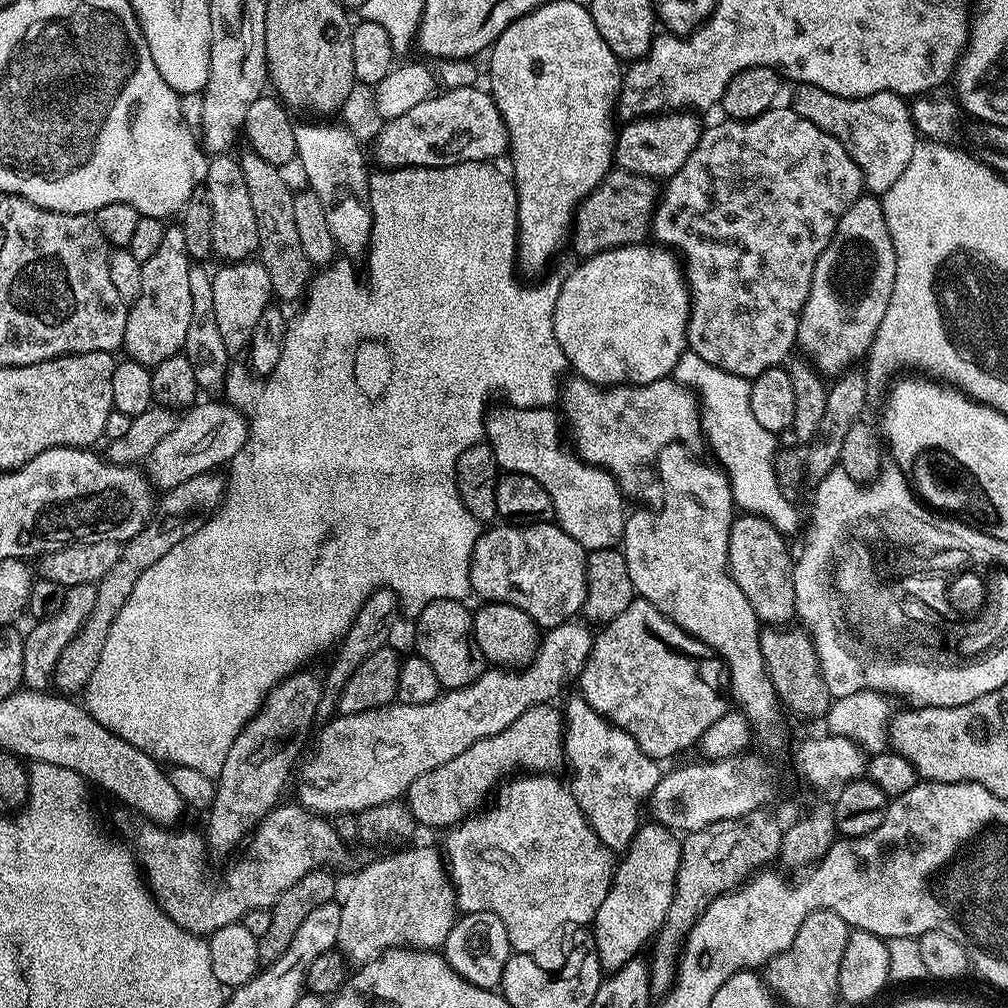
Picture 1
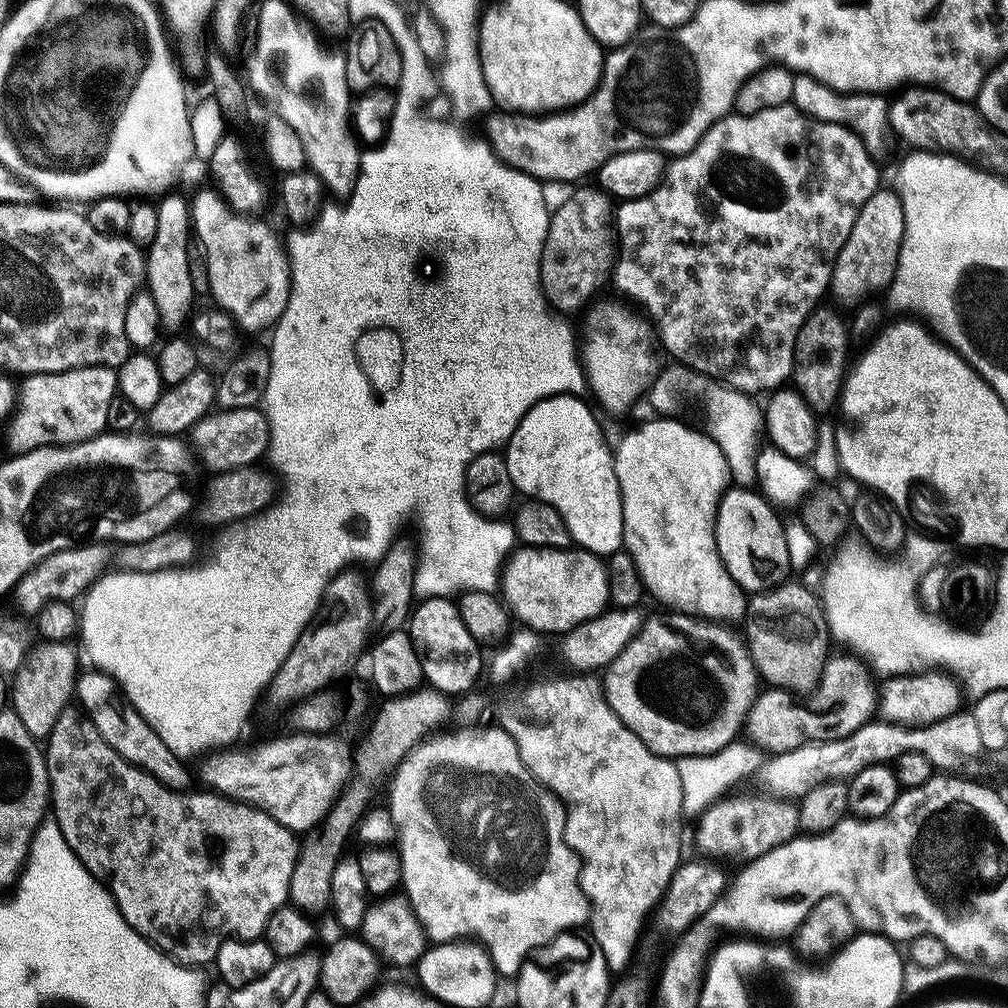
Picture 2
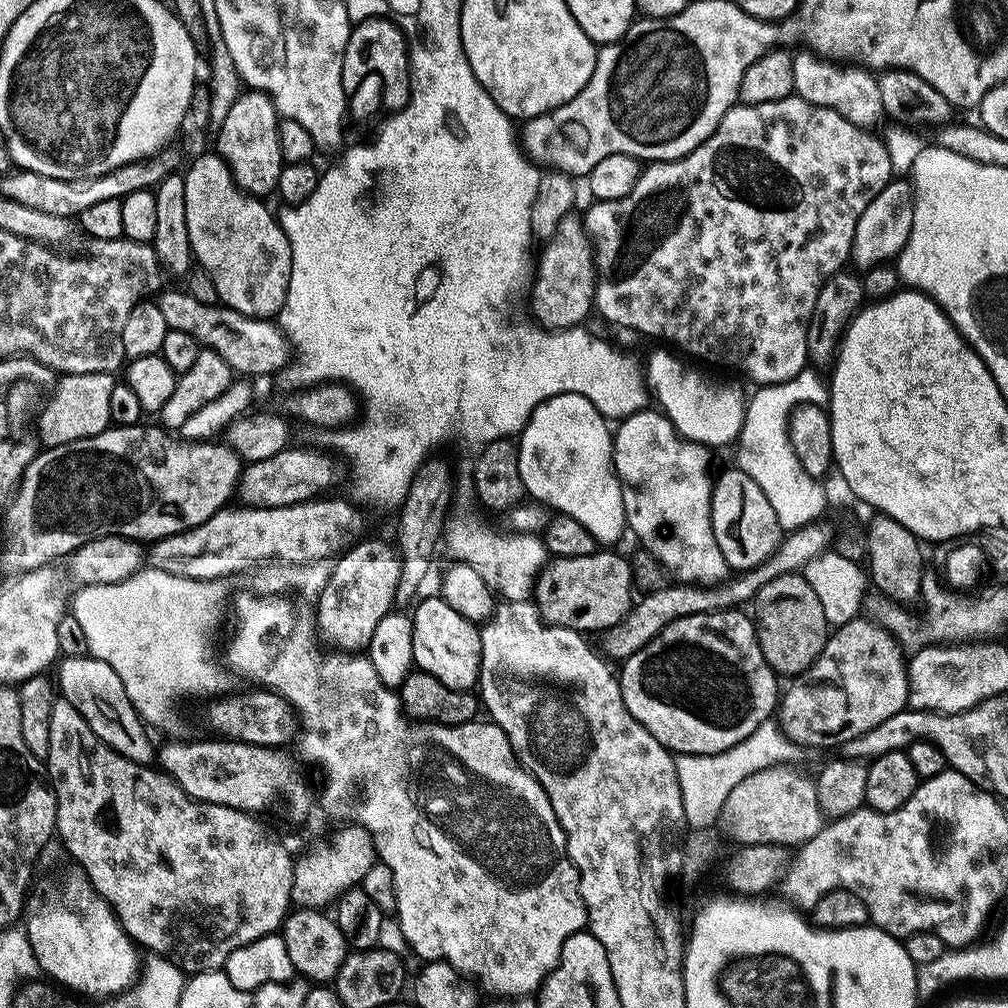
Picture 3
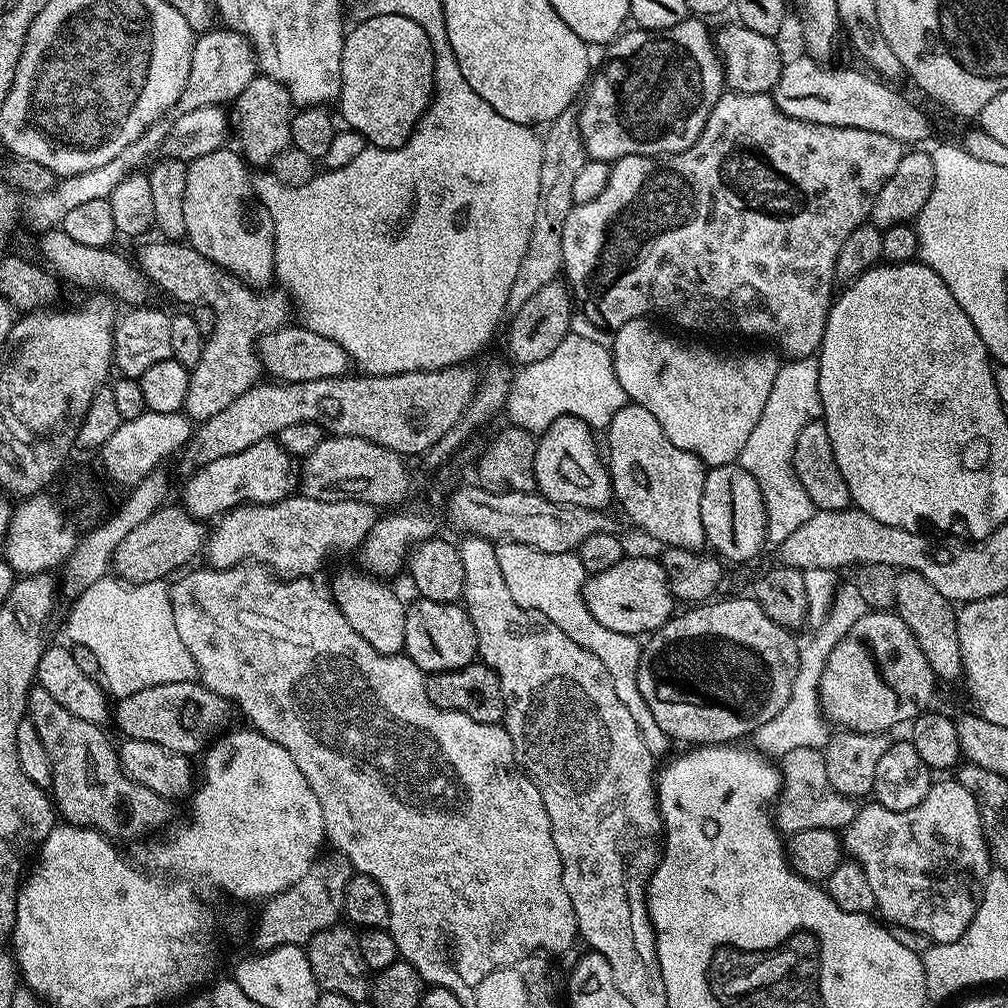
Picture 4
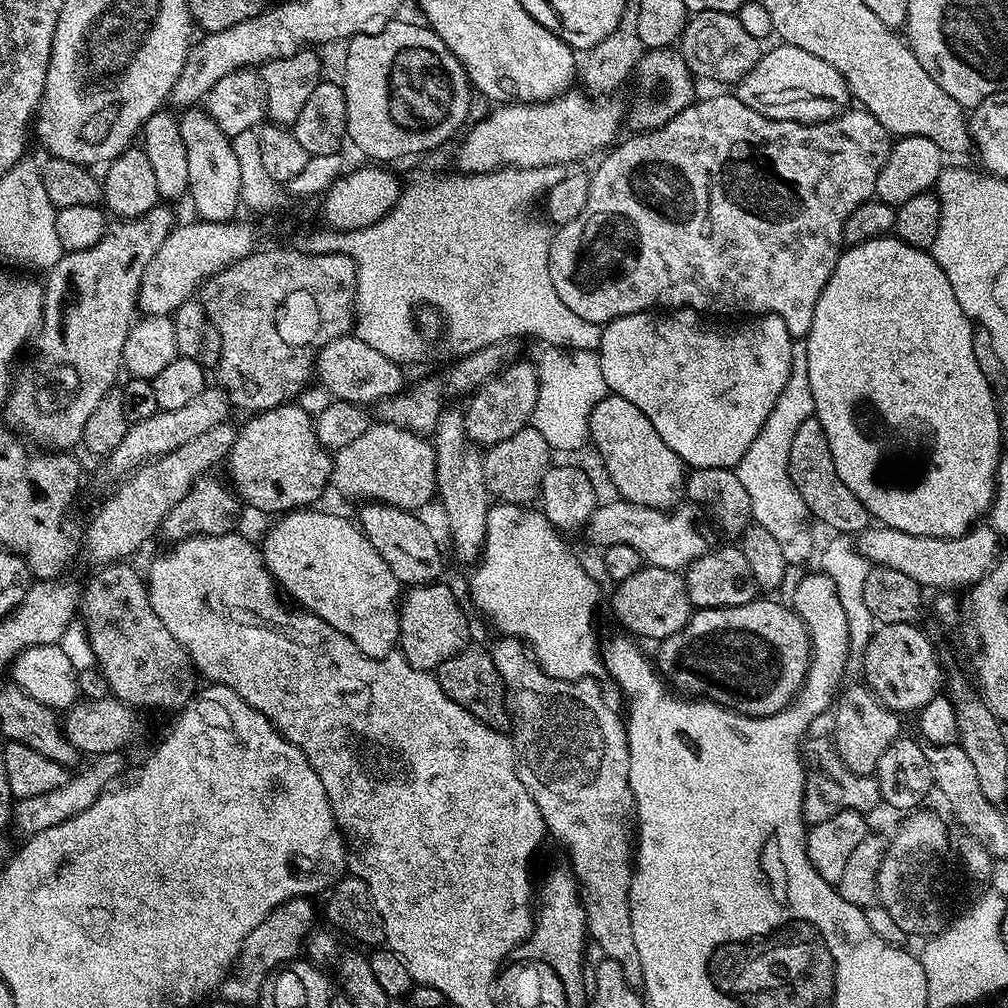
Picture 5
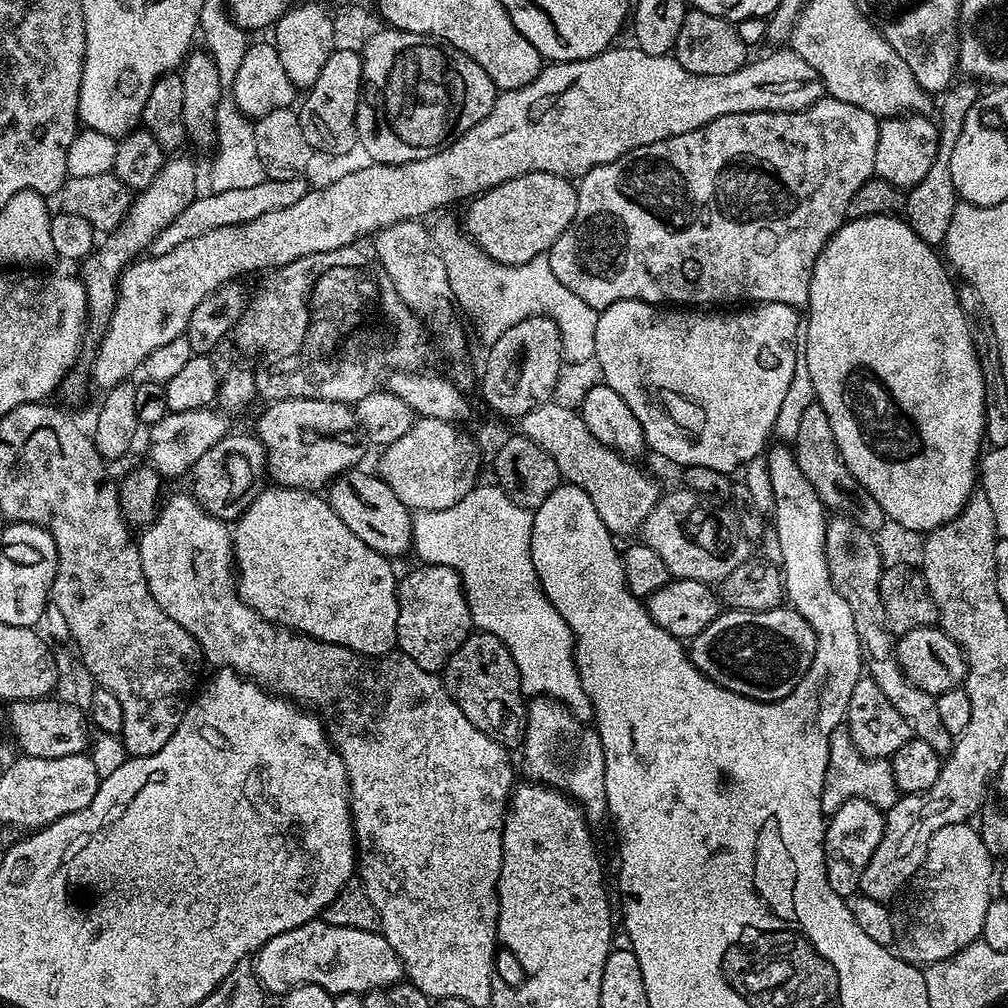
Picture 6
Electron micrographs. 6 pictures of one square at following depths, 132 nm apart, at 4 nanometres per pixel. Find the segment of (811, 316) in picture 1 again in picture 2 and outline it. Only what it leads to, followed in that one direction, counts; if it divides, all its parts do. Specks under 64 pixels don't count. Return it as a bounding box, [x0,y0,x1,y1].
[831,190,904,305]

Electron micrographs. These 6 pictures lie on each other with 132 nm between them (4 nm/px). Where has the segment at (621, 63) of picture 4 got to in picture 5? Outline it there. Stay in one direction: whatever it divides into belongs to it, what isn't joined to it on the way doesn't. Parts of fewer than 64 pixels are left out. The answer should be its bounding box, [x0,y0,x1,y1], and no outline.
[627,47,694,130]

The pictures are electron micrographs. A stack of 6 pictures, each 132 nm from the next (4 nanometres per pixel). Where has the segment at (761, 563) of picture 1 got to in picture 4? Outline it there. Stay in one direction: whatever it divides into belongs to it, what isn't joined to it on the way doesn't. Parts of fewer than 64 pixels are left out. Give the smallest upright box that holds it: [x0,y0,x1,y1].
[700,463,769,564]

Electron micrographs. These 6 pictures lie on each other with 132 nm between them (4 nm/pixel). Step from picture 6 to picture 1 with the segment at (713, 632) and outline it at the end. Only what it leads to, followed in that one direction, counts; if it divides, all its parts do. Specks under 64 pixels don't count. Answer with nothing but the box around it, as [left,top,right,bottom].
[578,598,730,762]

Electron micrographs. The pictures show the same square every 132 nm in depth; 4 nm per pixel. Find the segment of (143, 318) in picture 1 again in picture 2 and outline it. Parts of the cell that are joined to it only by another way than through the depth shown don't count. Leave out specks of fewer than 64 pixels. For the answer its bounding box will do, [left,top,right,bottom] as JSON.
[146,194,194,330]

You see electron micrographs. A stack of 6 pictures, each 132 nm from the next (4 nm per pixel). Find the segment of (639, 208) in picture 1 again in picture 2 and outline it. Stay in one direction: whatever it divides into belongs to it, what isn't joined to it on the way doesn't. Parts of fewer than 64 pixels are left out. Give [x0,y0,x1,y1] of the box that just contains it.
[540,187,618,314]

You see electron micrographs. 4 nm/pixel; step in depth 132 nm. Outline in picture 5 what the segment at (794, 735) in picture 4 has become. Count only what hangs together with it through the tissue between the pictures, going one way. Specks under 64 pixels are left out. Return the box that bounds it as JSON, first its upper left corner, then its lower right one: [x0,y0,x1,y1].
[818,536,876,680]

